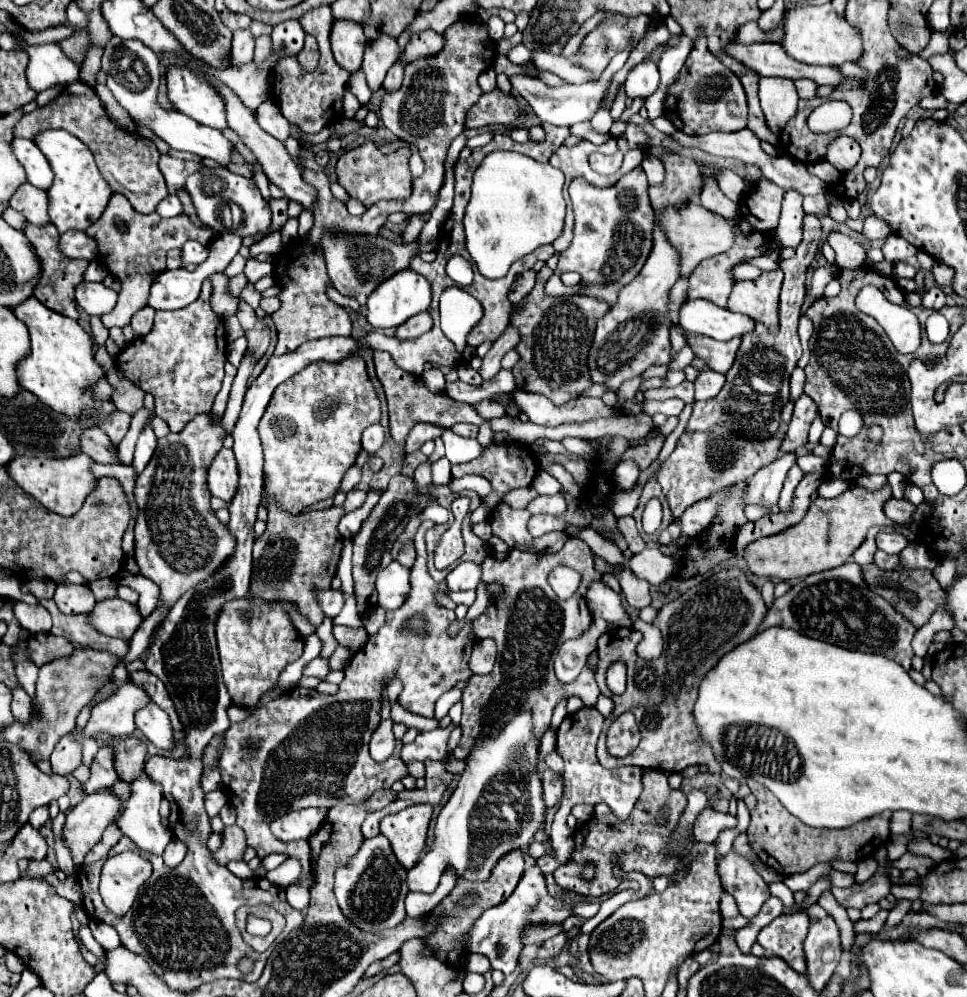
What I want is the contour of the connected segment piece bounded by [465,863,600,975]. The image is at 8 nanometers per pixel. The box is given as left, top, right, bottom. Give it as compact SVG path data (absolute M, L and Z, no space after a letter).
M533 863L531 867L525 869L525 873L523 873L517 889L511 893L511 897L507 901L491 907L491 909L487 909L477 919L465 947L467 947L469 953L487 955L493 969L499 969L505 975L511 975L517 967L517 959L519 959L519 953L523 949L523 937L525 937L525 931L529 927L535 927L535 925L561 925L571 915L582 916L588 920L600 908L600 904L590 904L590 906L588 904L590 903L579 904L576 908L565 907L561 901L553 899L547 891L547 883L545 883L545 877L543 877L539 865Z

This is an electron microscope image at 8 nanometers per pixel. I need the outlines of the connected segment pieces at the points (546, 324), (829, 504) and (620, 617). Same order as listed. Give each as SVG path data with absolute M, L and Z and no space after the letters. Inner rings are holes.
M545 265L537 273L537 283L527 295L525 307L511 317L511 323L521 333L521 343L515 347L521 353L521 361L513 367L513 375L517 389L545 395L555 405L563 405L571 399L577 399L593 385L587 367L587 355L595 335L595 323L609 311L609 305L601 299L583 295L549 297L543 293L543 285L549 277L551 269Z
M885 485L873 493L861 487L851 487L835 499L815 499L797 525L749 543L749 547L745 547L747 565L755 575L785 581L839 567L849 561L853 551L865 541L871 527L894 527L899 533L907 533L905 526L897 525L885 516L883 503L887 503L891 497L891 487Z
M605 581L591 583L585 599L593 617L603 617L605 621L613 621L621 627L631 627L631 619L623 609L619 595Z

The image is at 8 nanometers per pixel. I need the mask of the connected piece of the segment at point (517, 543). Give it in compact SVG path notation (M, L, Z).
M509 505L495 507L489 523L493 527L493 535L503 539L509 547L527 551L533 547L533 537L527 531L527 520L531 514L526 509L511 509Z

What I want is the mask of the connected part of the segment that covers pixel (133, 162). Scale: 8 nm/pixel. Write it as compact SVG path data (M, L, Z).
M85 83L65 85L61 89L61 93L57 95L57 99L53 99L51 103L47 103L43 107L37 107L33 113L23 115L21 121L15 125L13 133L15 133L15 137L33 139L39 131L49 129L49 125L53 129L65 129L65 131L73 133L77 139L81 139L95 155L95 163L97 163L101 175L105 177L105 181L109 183L109 187L115 193L123 193L135 211L153 213L157 203L169 195L165 179L157 167L159 151L157 151L155 143L133 139L123 129L119 129L107 117L97 93L89 85L85 85Z

